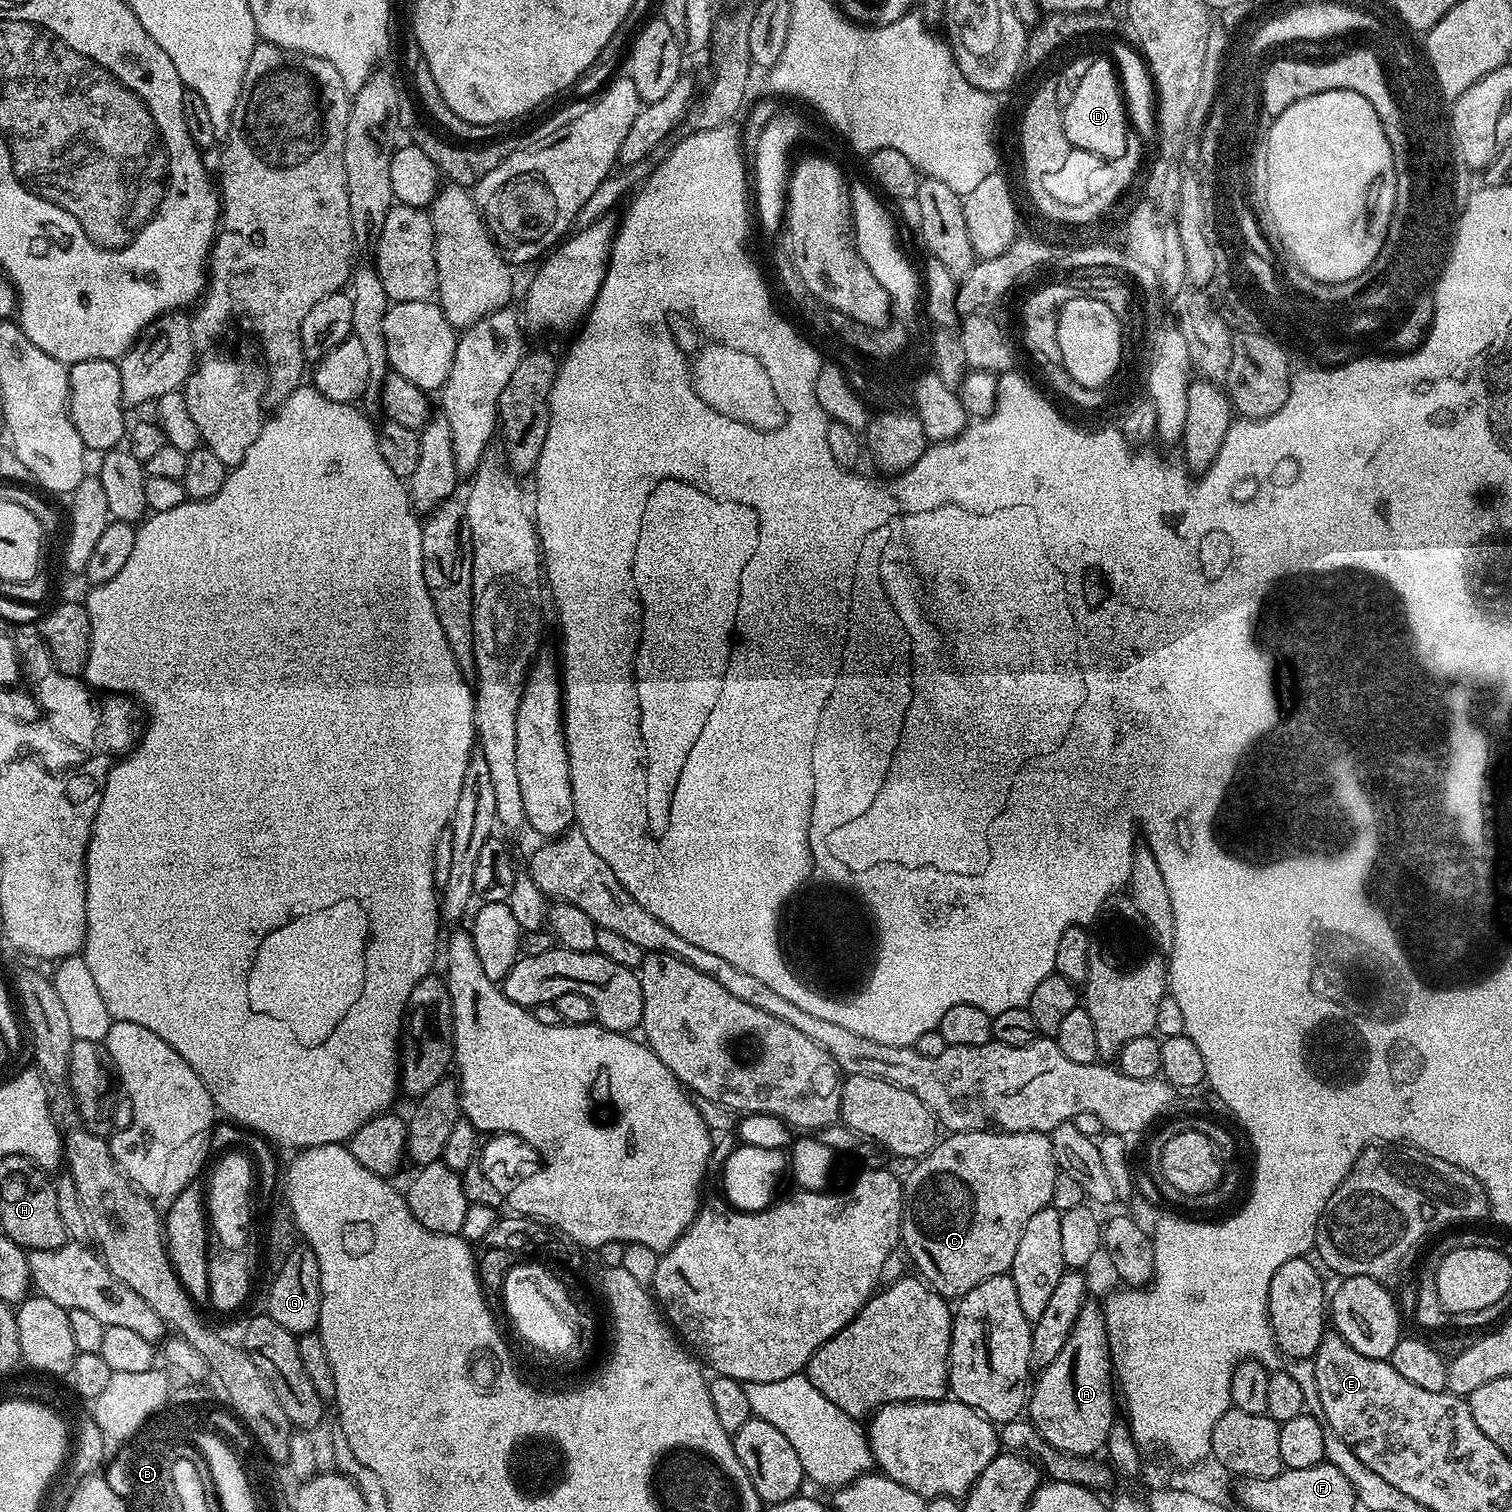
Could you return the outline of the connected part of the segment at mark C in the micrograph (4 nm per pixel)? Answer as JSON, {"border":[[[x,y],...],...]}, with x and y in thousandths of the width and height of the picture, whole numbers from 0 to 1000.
{"border":[[[651,747],[630,749],[625,752],[613,765],[608,765],[601,778],[597,778],[598,808],[595,809],[595,823],[603,830],[604,835],[611,839],[612,845],[619,843],[620,854],[634,858],[644,853],[647,848],[652,848],[652,845],[669,842],[679,808],[696,796],[700,773],[696,755],[689,749]]]}

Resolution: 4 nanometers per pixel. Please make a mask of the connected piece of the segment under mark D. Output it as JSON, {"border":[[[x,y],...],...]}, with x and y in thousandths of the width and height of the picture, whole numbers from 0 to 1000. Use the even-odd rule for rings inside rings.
{"border":[[[723,39],[721,46],[716,51],[713,60],[708,64],[708,67],[702,69],[704,88],[707,96],[715,98],[729,106],[736,106],[745,102],[745,94],[747,87],[747,77],[744,73],[743,63],[738,43],[735,39]]]}

